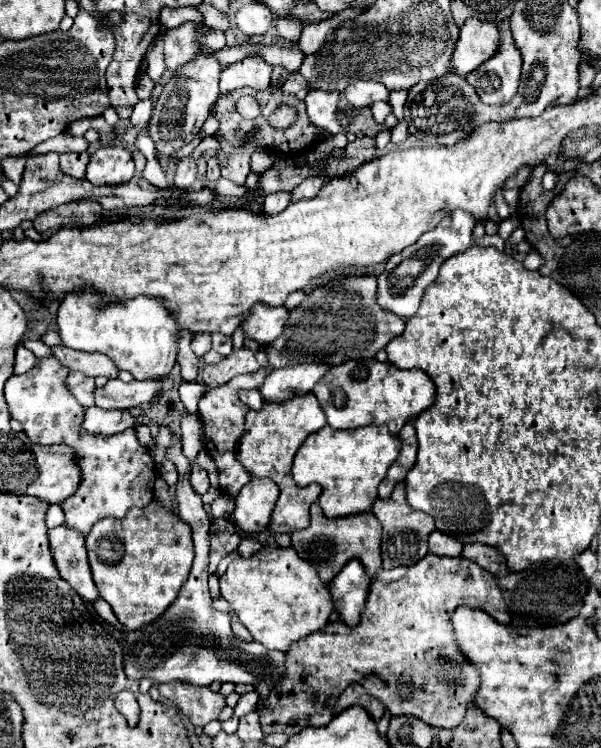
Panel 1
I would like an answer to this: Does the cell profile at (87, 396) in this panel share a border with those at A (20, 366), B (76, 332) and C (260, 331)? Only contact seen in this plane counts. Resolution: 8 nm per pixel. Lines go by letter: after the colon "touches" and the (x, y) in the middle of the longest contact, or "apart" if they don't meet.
A: apart
B: apart
C: apart

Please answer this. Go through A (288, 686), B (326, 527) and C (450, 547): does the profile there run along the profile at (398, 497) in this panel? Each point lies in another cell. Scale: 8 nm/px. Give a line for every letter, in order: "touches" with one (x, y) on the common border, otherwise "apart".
A: touches (406, 566)
B: touches (380, 536)
C: touches (428, 539)

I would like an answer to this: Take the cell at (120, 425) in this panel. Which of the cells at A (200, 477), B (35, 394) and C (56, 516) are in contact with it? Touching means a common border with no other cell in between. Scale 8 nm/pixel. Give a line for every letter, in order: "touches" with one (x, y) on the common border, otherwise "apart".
A: apart
B: touches (99, 432)
C: apart

